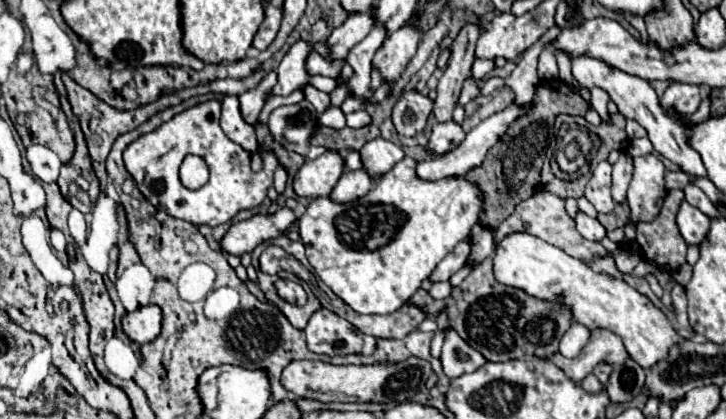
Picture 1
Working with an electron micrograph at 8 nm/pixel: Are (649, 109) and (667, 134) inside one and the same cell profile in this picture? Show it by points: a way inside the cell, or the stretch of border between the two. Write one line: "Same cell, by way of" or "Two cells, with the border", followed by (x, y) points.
Same cell, by way of (662, 121)

